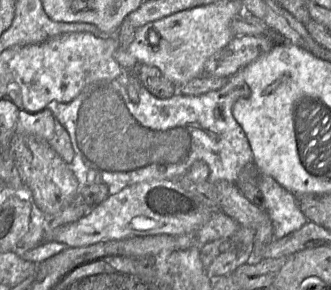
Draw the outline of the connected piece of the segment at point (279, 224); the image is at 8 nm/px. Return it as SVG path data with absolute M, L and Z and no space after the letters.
M260 173L257 186L263 195L263 209L272 222L274 239L300 229L308 221L300 209L297 197L274 178Z

